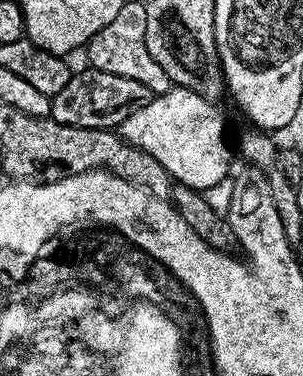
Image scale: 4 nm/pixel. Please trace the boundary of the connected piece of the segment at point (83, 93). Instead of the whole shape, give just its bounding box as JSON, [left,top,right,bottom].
[50,68,151,130]

